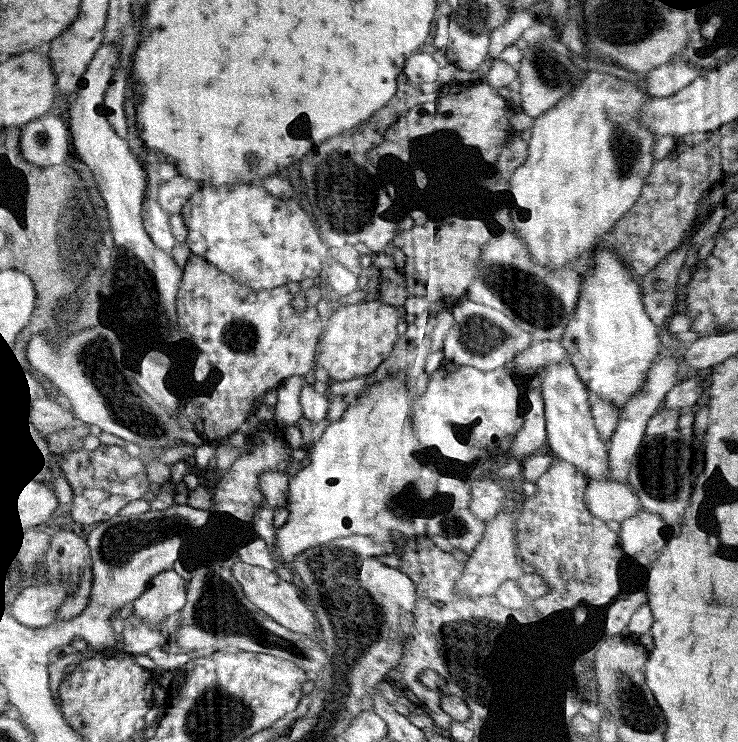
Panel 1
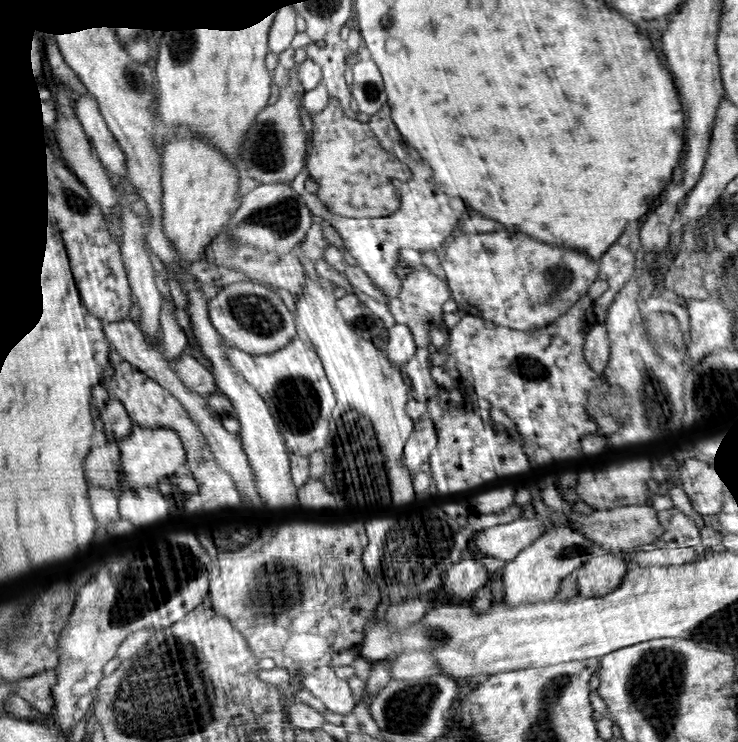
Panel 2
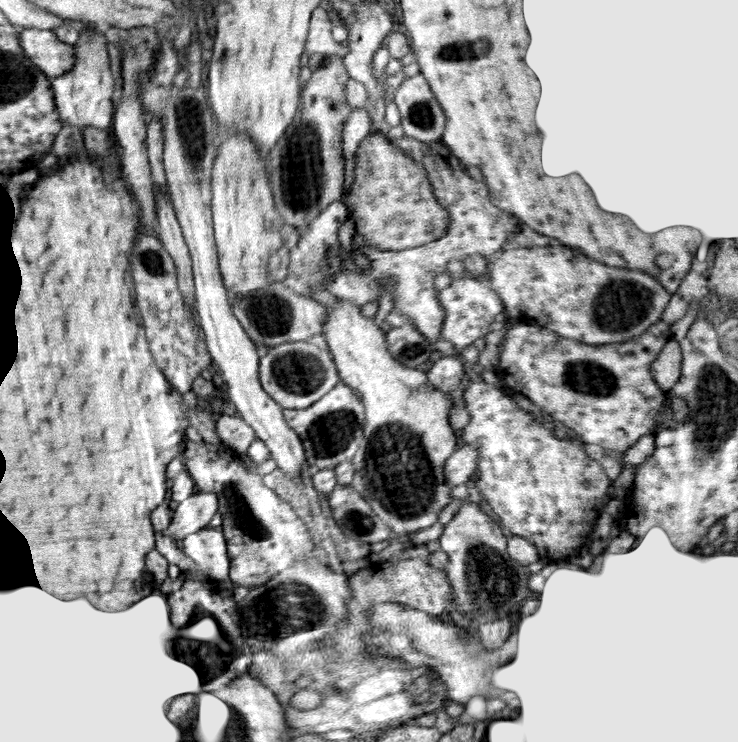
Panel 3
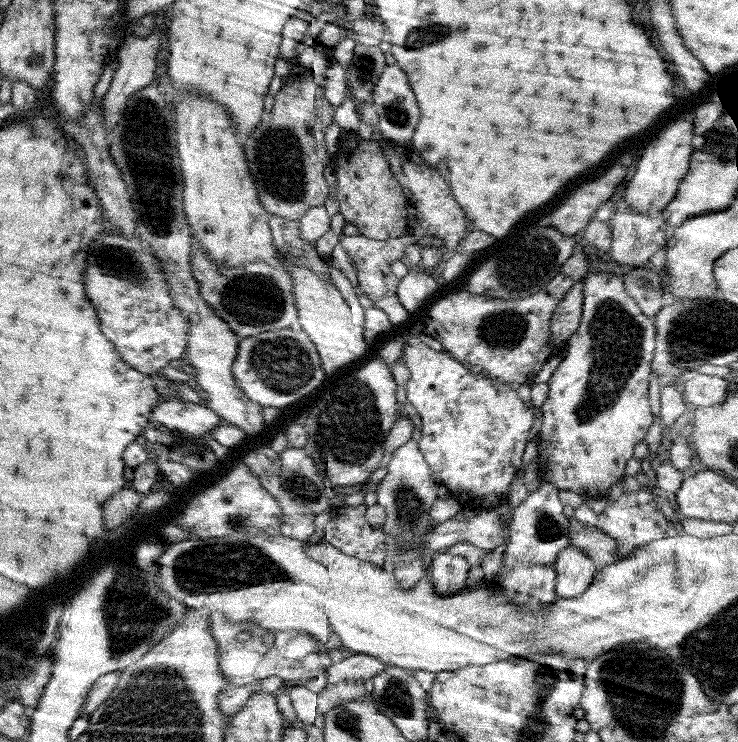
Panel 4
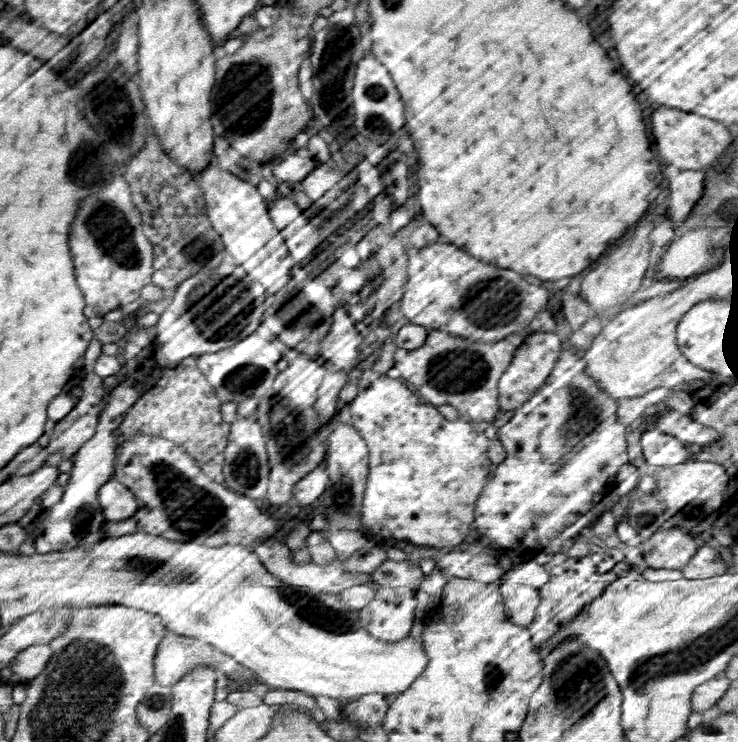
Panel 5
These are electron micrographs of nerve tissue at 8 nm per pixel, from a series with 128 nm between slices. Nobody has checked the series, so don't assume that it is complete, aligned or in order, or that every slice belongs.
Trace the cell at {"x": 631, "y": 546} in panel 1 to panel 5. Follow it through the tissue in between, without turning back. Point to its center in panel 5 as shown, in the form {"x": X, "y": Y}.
{"x": 117, "y": 502}

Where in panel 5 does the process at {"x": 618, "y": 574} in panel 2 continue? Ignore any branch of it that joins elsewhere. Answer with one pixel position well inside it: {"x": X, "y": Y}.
{"x": 522, "y": 601}

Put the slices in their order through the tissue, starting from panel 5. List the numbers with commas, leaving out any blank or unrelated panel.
5, 4, 3, 2, 1

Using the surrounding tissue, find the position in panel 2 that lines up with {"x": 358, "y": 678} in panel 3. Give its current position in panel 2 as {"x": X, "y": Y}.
{"x": 289, "y": 611}

